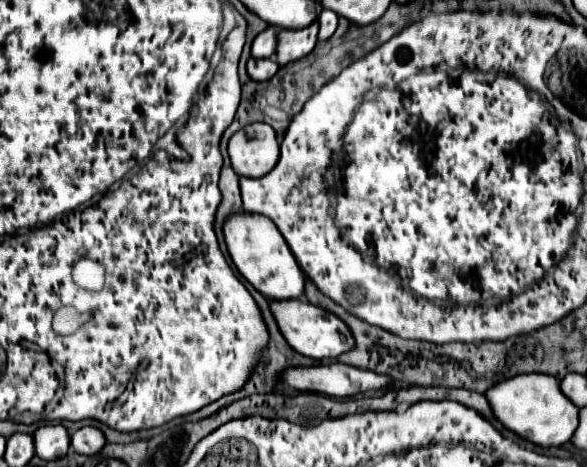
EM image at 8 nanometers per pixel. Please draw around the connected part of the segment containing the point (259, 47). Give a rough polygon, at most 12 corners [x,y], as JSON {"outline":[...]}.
{"outline":[[277,31],[255,37],[251,57],[269,59],[277,49]]}

